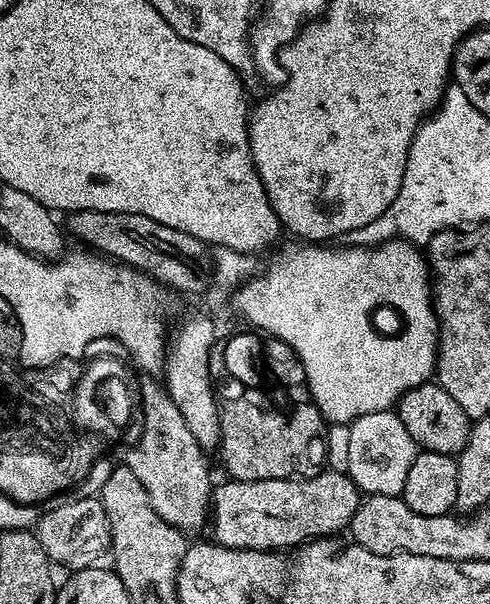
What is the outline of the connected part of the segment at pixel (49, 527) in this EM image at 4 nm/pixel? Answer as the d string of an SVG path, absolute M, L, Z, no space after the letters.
M95 496L67 500L44 509L39 516L37 533L41 548L45 548L52 563L56 567L68 566L71 572L94 567L98 563L95 561L111 550L109 520L103 511L102 501Z

